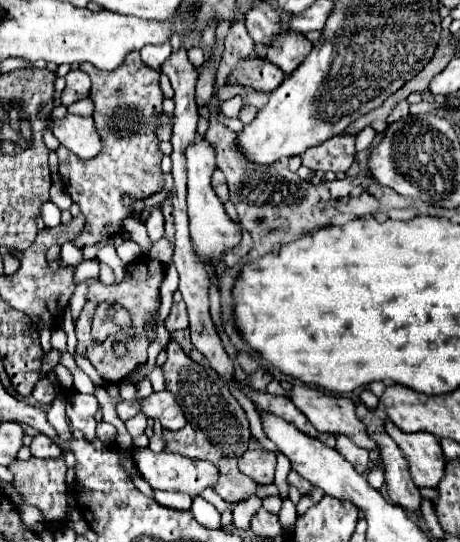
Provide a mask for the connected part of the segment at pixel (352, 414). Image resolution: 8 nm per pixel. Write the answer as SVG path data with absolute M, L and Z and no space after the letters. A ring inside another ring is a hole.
M294 385L294 389L290 391L290 399L292 403L308 417L308 421L320 431L320 433L340 433L346 435L350 441L354 441L356 445L360 445L366 451L380 451L378 443L368 435L366 425L358 419L356 415L356 403L348 397L336 397L336 395L326 395L320 389L310 389L306 385Z

